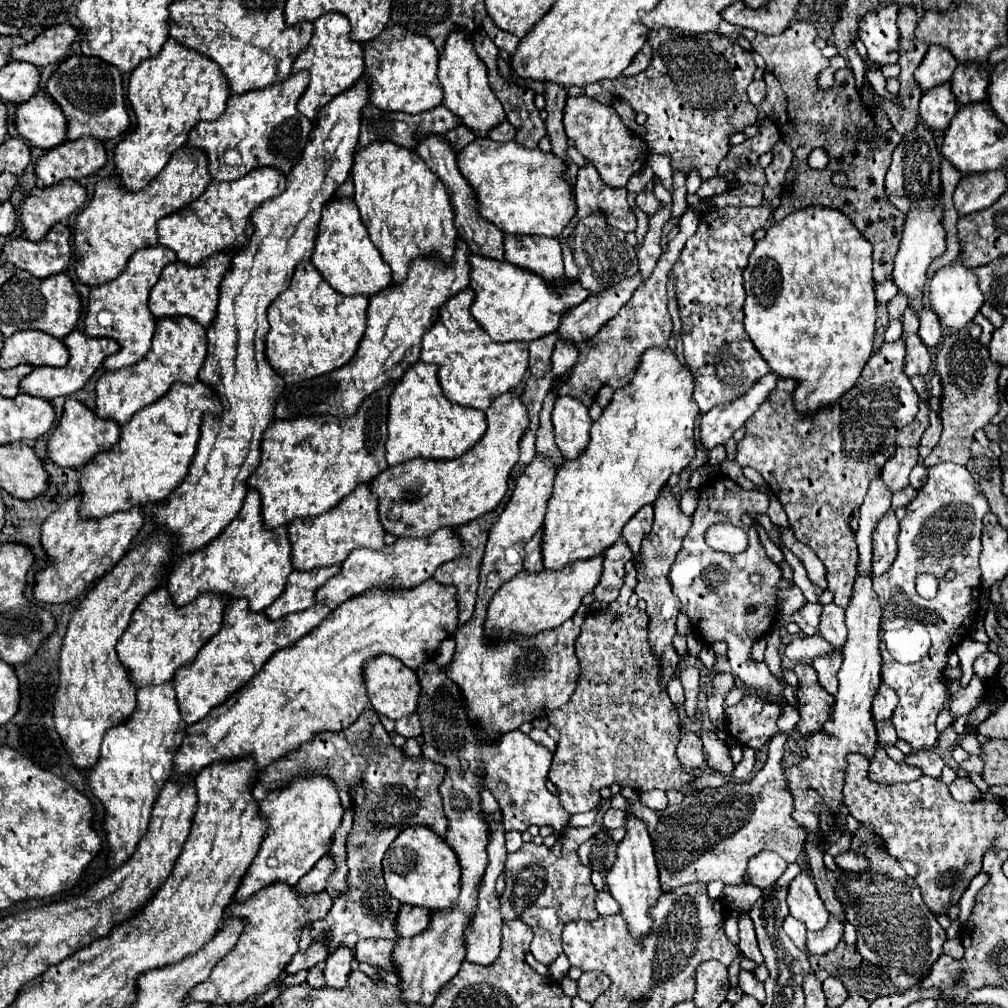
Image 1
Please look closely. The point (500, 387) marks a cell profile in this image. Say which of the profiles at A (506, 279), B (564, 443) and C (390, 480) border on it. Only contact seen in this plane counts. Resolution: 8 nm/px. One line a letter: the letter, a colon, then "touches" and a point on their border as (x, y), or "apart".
A: touches (483, 328)
B: apart
C: touches (497, 397)

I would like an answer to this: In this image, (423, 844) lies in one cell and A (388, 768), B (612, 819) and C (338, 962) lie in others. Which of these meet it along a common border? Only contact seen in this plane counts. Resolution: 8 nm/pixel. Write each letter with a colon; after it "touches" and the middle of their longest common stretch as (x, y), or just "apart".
A: touches (389, 846)
B: apart
C: apart

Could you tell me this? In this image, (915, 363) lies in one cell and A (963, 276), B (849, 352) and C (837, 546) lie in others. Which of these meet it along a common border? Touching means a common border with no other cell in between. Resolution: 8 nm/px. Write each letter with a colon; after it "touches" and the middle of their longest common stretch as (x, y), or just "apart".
A: apart
B: apart
C: touches (904, 359)

